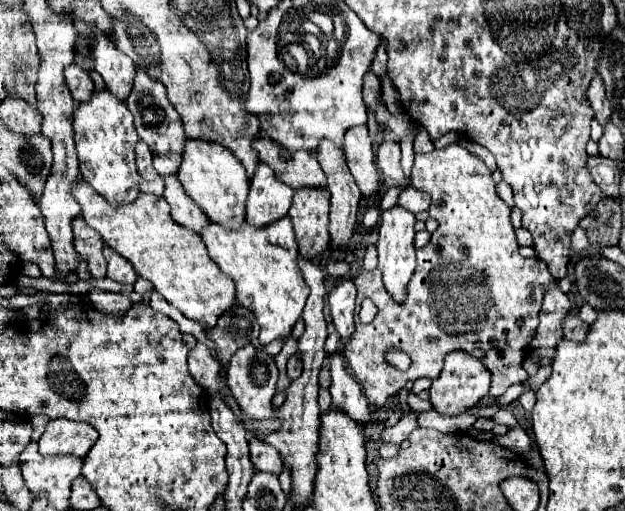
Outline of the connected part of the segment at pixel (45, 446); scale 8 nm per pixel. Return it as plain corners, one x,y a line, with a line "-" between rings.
54,419
46,425
46,431
38,441
40,455
74,455
82,459
96,439
98,431
92,429
92,425
70,419

